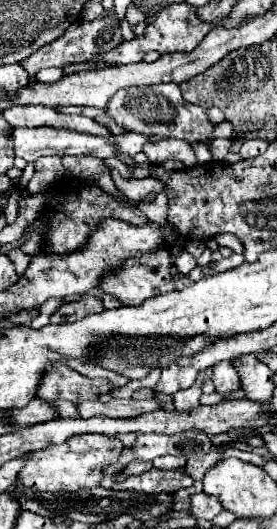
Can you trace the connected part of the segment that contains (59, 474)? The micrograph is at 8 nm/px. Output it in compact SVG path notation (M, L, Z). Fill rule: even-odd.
M73 435L61 445L49 445L47 449L27 451L25 467L19 471L19 481L33 489L61 489L61 491L77 491L79 487L99 486L103 479L105 465L121 453L123 445L117 437L107 435Z

